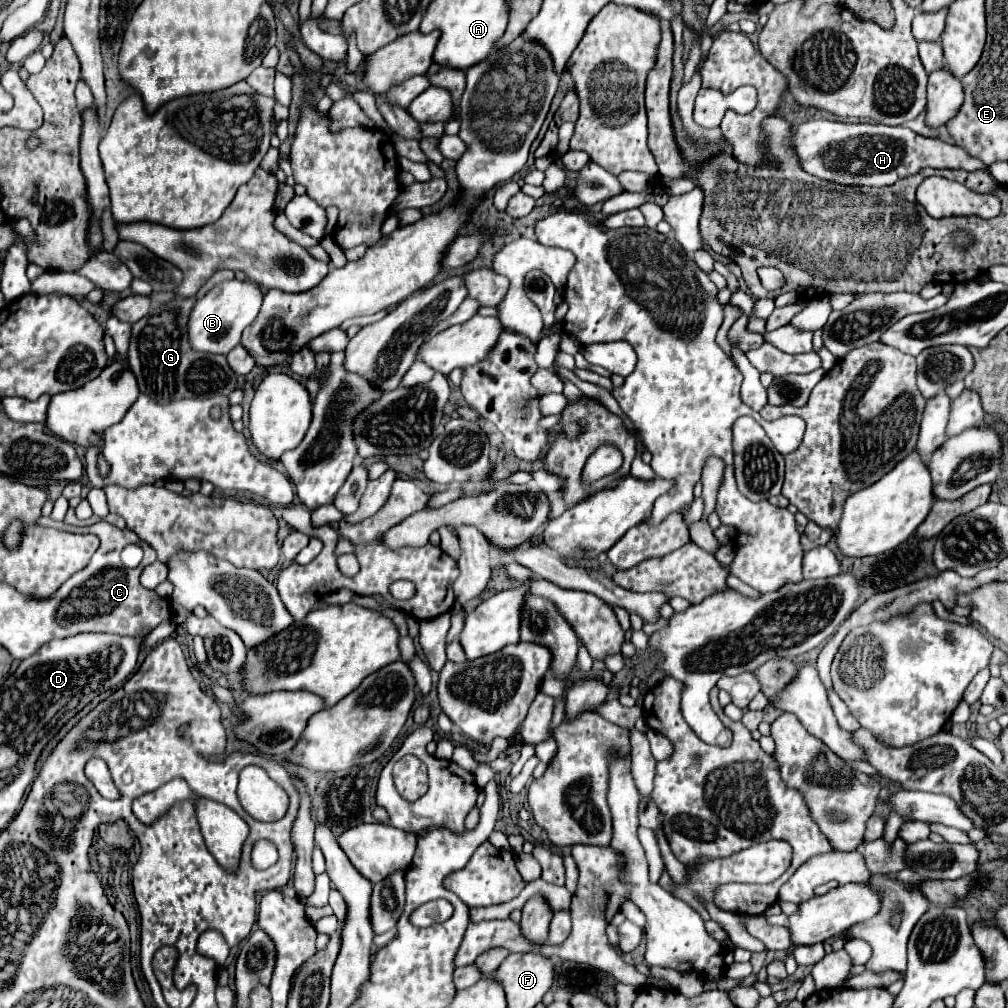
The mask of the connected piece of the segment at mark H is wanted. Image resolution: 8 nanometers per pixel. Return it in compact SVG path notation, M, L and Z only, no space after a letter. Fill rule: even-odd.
M812 120L806 124L800 124L792 130L794 134L794 146L796 152L806 168L806 172L822 178L822 180L830 180L830 182L838 182L838 184L848 184L848 186L886 186L886 184L894 184L896 180L900 180L902 176L910 176L914 172L918 172L920 168L932 166L932 168L962 168L962 170L986 170L986 166L982 164L982 160L972 158L970 154L966 154L962 148L942 142L938 138L926 138L920 134L914 134L910 128L904 126L882 126L882 124L844 124L844 122L834 122L834 120Z

